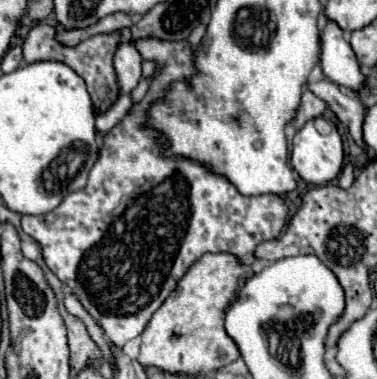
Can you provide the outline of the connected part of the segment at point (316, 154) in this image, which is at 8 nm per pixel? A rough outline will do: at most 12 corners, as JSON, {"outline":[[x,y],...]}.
{"outline":[[309,120],[293,138],[291,168],[323,186],[343,168],[337,128]]}

